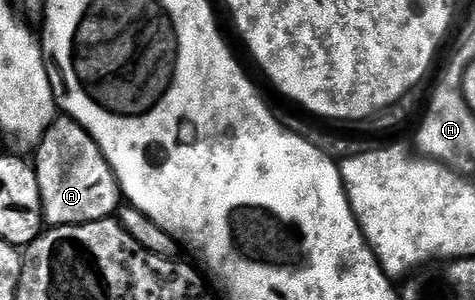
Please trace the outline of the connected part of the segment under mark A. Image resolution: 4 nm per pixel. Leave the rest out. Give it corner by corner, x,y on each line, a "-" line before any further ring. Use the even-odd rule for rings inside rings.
56,117
34,151
33,165
41,188
43,221
48,227
96,222
112,217
121,205
119,182
101,148
81,124
69,117

